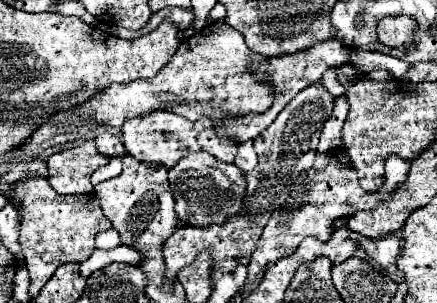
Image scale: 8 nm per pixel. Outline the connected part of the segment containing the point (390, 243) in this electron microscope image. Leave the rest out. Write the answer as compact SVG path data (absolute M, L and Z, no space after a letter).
M351 229L347 233L349 233L349 239L355 241L359 245L359 249L363 249L381 267L387 267L387 265L391 265L391 263L395 263L399 259L401 239L397 235L389 235L389 237L373 241L373 239L361 237L361 233L355 233Z

